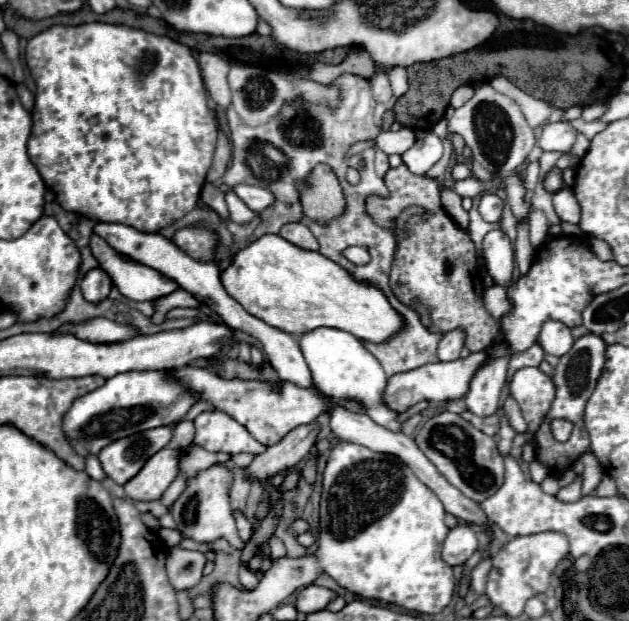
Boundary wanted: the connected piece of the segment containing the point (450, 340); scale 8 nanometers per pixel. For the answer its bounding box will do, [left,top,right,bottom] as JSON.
[438,329,466,361]

